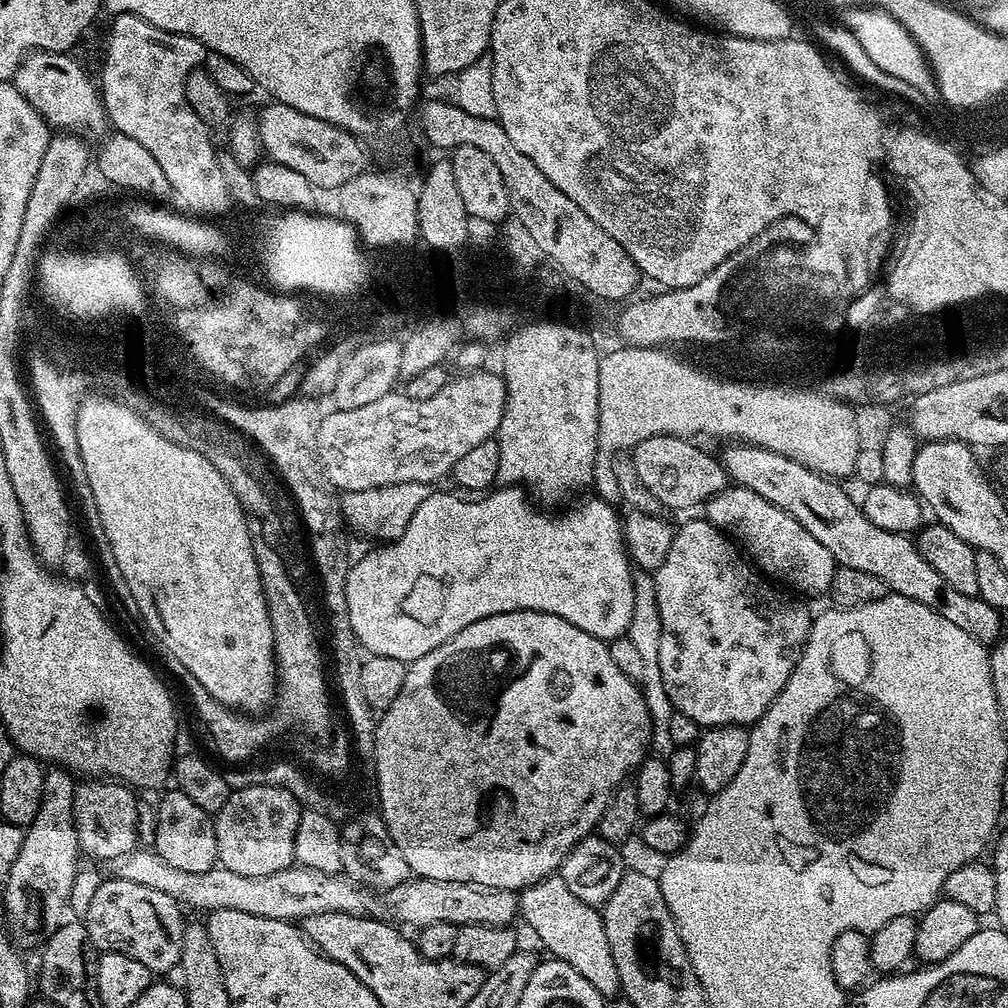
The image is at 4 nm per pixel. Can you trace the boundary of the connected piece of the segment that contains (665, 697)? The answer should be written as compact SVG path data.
M633 571L632 582L634 584L634 614L630 614L630 626L627 637L634 642L634 647L640 651L641 660L644 663L644 677L639 680L639 685L644 693L646 710L650 714L652 723L652 738L650 752L657 760L667 761L670 754L674 754L676 744L670 738L670 718L673 714L670 694L666 694L666 686L662 686L662 670L658 666L658 642L662 642L662 618L658 615L658 594L656 582L651 572Z

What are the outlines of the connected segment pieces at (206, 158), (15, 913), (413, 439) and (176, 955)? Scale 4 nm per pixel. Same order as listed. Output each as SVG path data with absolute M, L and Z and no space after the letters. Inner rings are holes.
M121 12L115 17L112 29L108 32L108 49L104 52L104 69L98 76L98 91L104 101L104 112L108 123L117 133L134 138L151 153L151 157L162 166L167 181L170 182L175 199L185 204L189 213L204 218L218 218L230 205L225 179L219 169L218 148L212 145L213 133L190 110L186 102L186 78L204 63L206 49L202 42L189 36L158 30L129 12Z
M49 767L42 782L42 802L34 822L24 828L22 851L3 877L4 908L2 914L17 948L39 949L52 932L65 923L70 886L82 864L82 853L74 822L74 794L77 781L63 768Z
M476 370L471 374L462 374L464 376L458 380L453 379L442 390L438 390L438 394L434 394L434 398L415 400L405 396L403 391L393 390L387 392L382 398L378 398L378 402L370 402L367 406L358 406L358 410L332 410L329 411L329 416L321 415L316 425L316 445L320 451L320 464L324 468L328 481L341 493L346 493L354 490L374 490L378 486L390 486L402 482L422 482L423 484L435 485L436 480L442 479L443 476L447 477L452 471L454 462L458 462L458 458L463 458L469 450L474 450L474 446L478 446L478 442L493 439L496 431L500 428L504 417L504 405L508 402L508 391L504 385L503 375L496 373L495 376L494 373L488 371Z
M115 878L101 879L94 898L90 898L90 910L82 918L86 934L97 953L126 954L134 962L142 962L153 974L168 972L177 967L182 954L182 934L185 917L180 917L181 905L170 894L161 894L147 886L137 886Z

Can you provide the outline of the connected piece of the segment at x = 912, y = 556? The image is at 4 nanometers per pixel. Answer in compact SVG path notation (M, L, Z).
M743 442L728 447L732 448L719 453L718 459L729 481L741 488L749 488L754 494L766 498L766 502L790 513L803 528L814 534L814 538L818 538L818 542L822 542L822 546L826 546L826 550L830 550L837 565L866 570L866 574L882 578L882 582L895 595L914 598L914 602L930 606L930 610L942 614L942 618L958 626L958 630L966 630L966 634L982 645L992 646L1001 639L1001 609L990 606L979 596L967 596L951 588L942 574L938 574L926 558L922 558L911 535L874 526L874 522L866 518L863 507L857 501L855 504L836 485L839 483L835 479L821 476L819 472L769 448L757 448Z

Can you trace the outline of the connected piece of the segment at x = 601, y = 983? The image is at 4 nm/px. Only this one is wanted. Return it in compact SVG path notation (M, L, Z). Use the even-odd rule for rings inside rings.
M560 875L547 876L542 882L523 889L518 896L518 916L536 931L549 957L574 966L574 970L578 970L578 974L582 974L582 978L586 978L586 982L590 982L600 996L612 998L620 992L618 970L610 955L610 942L606 939L601 909L582 902L582 898L571 892Z

